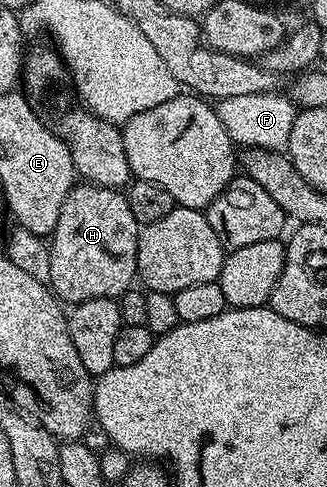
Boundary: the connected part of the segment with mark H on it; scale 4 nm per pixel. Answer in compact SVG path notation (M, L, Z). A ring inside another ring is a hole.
M76 184L69 191L65 203L61 203L61 219L57 219L57 227L49 238L49 285L60 302L78 303L102 297L118 299L125 290L132 288L137 277L135 268L140 228L137 219L133 219L133 211L129 211L126 192L100 185Z

